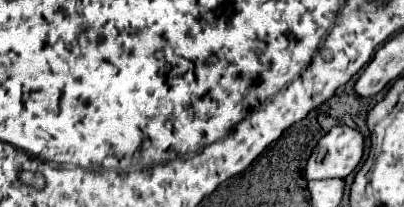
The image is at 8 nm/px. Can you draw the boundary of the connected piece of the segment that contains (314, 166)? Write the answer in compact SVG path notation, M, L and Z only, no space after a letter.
M334 126L314 146L308 164L306 180L346 178L360 162L364 152L364 136L348 126Z

